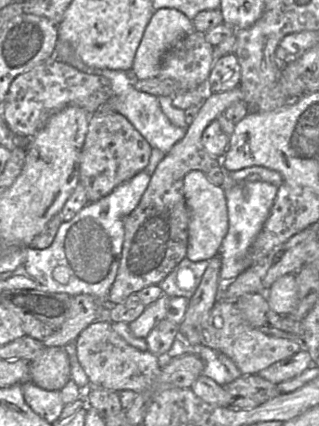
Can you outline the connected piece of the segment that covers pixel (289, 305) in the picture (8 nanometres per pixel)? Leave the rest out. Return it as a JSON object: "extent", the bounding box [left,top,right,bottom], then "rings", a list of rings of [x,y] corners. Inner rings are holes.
{"extent":[267,274,298,315],"rings":[[[295,274],[279,277],[267,290],[269,307],[280,315],[291,313],[298,303],[298,287]]]}

